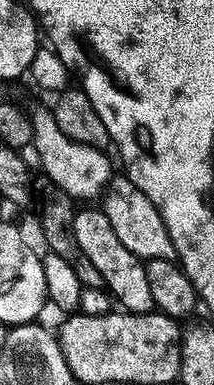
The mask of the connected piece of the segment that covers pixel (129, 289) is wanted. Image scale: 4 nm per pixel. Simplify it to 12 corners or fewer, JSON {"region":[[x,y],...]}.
{"region":[[78,210],[78,252],[128,314],[154,310],[144,262],[105,212]]}

